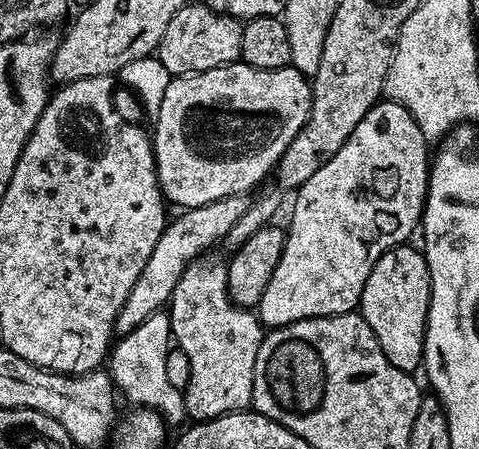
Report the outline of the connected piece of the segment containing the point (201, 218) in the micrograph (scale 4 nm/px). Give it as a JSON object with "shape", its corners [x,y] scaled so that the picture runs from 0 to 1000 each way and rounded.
{"shape":[[[514,434],[470,439],[451,443],[432,457],[420,457],[407,465],[374,472],[374,483],[349,499],[347,512],[334,523],[326,550],[317,555],[317,568],[309,568],[309,586],[301,586],[301,604],[292,604],[292,621],[284,621],[284,639],[267,657],[259,684],[251,684],[251,702],[242,717],[248,744],[271,742],[309,702],[344,690],[355,677],[355,664],[367,648],[367,630],[376,630],[376,612],[392,597],[409,575],[424,570],[447,543],[461,539],[484,514],[486,501],[501,490],[501,479],[518,470],[524,441]]]}

